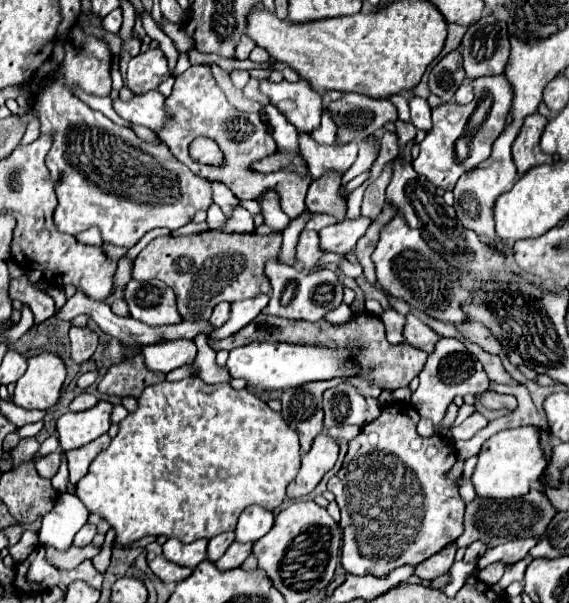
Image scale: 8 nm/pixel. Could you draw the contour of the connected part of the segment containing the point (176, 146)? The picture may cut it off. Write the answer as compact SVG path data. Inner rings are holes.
M201 64L201 66L191 66L189 70L185 70L181 76L177 76L175 86L173 86L173 94L165 100L165 112L169 116L165 128L157 130L157 138L169 146L171 154L183 162L195 176L201 176L209 182L223 182L239 200L259 200L265 192L277 192L279 200L281 200L281 210L295 220L297 216L303 214L305 210L305 194L309 188L309 176L301 176L295 170L279 170L279 172L271 172L271 174L259 174L259 172L251 172L249 164L275 154L275 140L271 138L261 114L247 114L247 112L239 112L237 108L233 108L223 90L217 86L209 66ZM197 136L207 136L211 140L215 140L221 148L221 152L225 154L225 164L215 168L215 166L205 166L205 164L193 164L191 156L189 156L189 144L197 138Z

